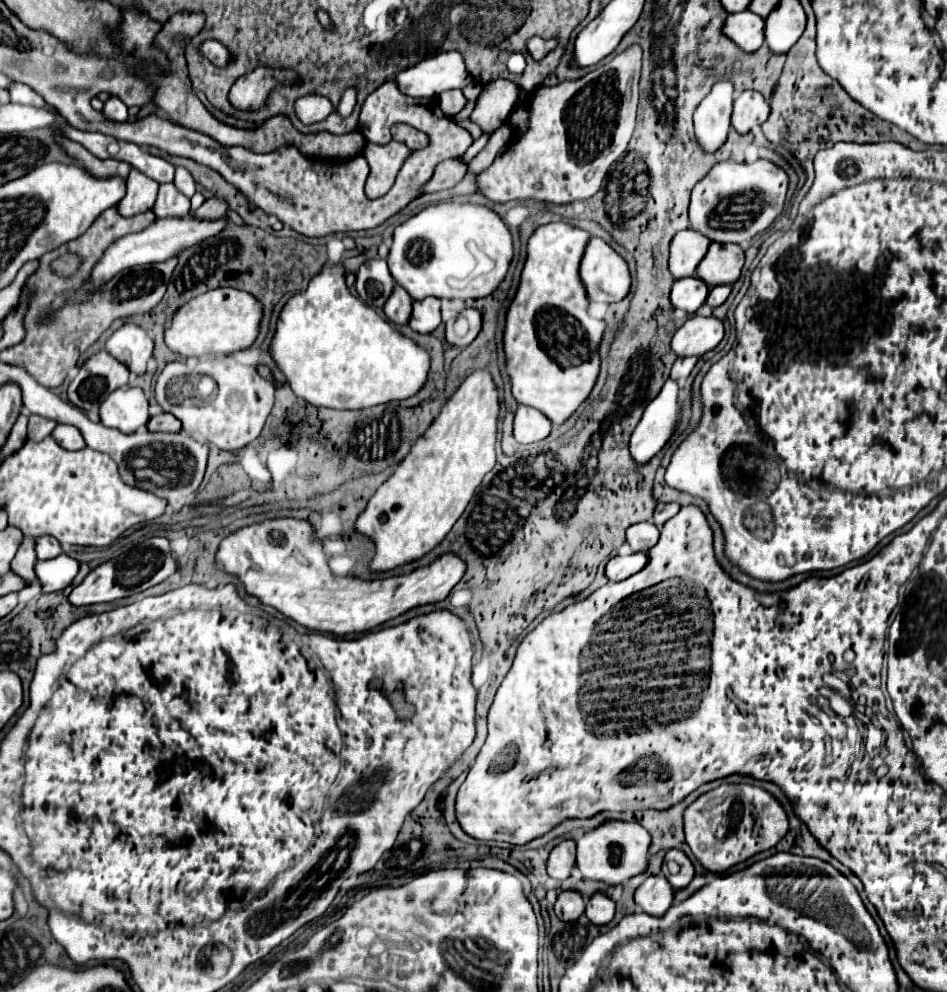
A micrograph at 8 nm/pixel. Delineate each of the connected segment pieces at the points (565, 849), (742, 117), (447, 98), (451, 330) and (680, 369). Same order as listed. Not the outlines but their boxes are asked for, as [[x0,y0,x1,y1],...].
[[547,841,575,879],[731,91,769,135],[441,89,467,115],[445,309,481,347],[671,357,697,381]]

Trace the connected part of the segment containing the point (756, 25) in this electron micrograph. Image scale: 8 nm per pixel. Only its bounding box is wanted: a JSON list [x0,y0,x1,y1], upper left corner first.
[723,11,765,53]

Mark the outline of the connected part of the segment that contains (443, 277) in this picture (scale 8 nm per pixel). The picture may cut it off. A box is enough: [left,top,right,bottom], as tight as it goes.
[387,201,513,301]

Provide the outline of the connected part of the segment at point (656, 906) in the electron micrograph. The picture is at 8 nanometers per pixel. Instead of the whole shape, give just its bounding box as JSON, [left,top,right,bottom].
[635,875,675,917]

